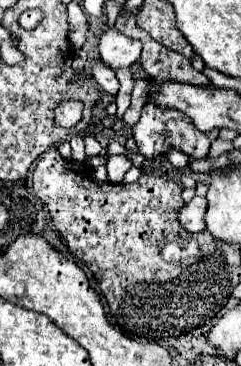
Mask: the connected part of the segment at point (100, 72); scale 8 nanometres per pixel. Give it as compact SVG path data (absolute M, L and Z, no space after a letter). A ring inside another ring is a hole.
M97 61L97 63L93 65L93 69L91 69L91 75L95 77L97 85L99 85L105 93L117 97L117 93L119 93L119 81L117 81L113 69L109 69L107 65L103 65L103 61Z

